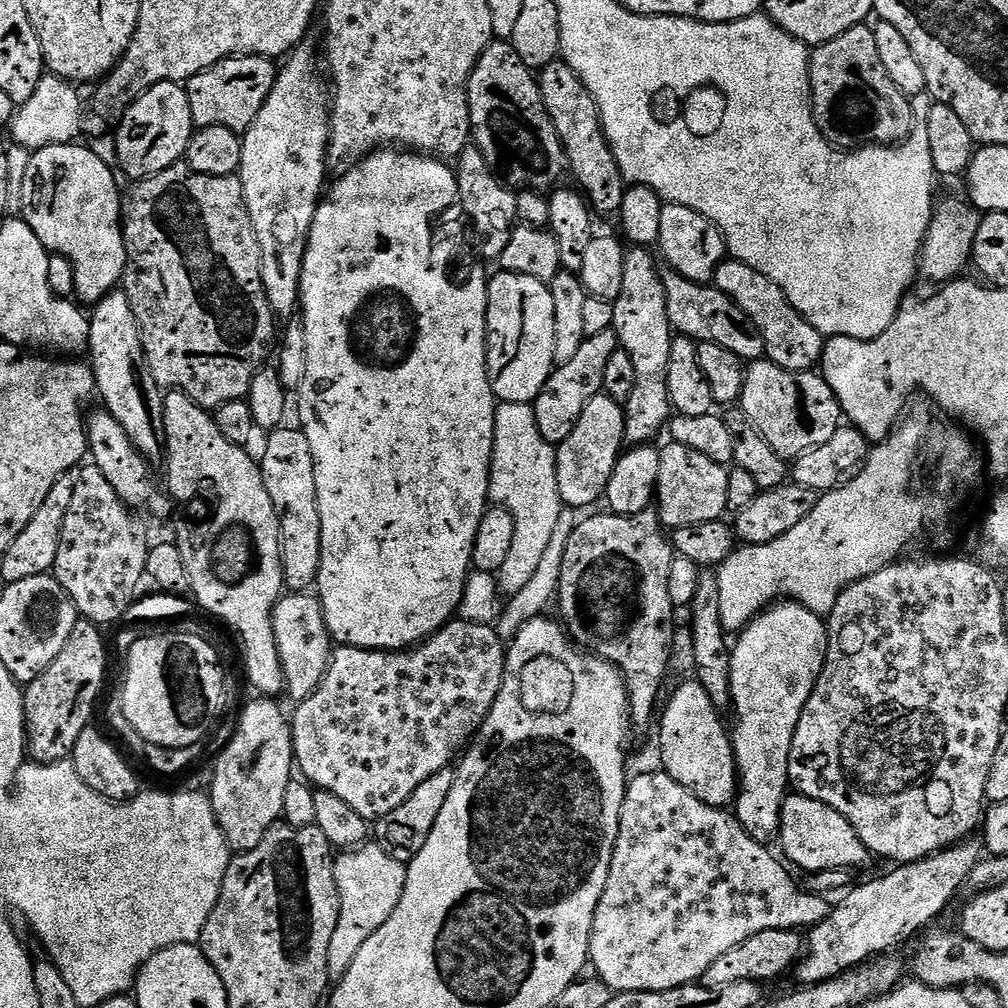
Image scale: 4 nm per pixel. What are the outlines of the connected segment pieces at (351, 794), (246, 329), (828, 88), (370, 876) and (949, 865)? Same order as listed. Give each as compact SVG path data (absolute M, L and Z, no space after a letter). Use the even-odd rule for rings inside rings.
M459 618L449 620L427 640L421 640L419 644L399 652L379 652L373 648L347 646L333 647L322 682L316 687L314 694L310 694L310 698L295 705L296 713L291 713L290 716L292 755L299 775L311 784L313 789L342 798L342 802L346 802L346 806L351 806L357 814L362 814L364 820L369 822L381 820L386 814L390 814L390 810L398 810L398 806L402 806L402 802L406 802L406 798L410 798L410 794L414 794L414 790L418 790L418 786L422 786L426 778L438 774L438 770L449 767L467 749L472 737L486 722L498 698L498 690L502 690L505 655L506 642L492 624L475 624Z
M181 162L162 170L162 174L137 180L128 188L126 199L122 204L122 227L128 255L128 261L124 267L122 290L128 295L128 301L134 310L134 318L138 322L144 347L144 358L157 384L164 390L184 392L195 404L209 410L220 408L226 402L245 399L250 390L250 382L254 382L254 374L269 363L268 355L271 352L273 355L274 341L278 336L278 324L276 328L278 317L266 298L266 286L262 286L258 234L254 234L254 226L250 222L250 210L246 210L246 198L242 194L239 175L200 174L195 172L187 162Z
M865 24L830 38L830 42L815 45L808 62L808 85L812 91L812 113L816 125L829 144L841 149L852 150L857 146L873 144L898 144L908 137L912 129L912 102L894 86L890 74L886 74L874 43L874 34Z
M365 842L358 848L341 851L335 857L332 869L338 886L340 917L330 938L328 979L339 982L346 970L350 970L358 950L362 950L368 939L374 938L374 934L386 926L390 914L398 910L398 902L402 902L402 894L406 890L408 865L398 862L398 858L390 858L390 854L376 843Z
M972 838L965 839L961 843L954 844L950 848L943 848L942 851L935 852L933 856L927 856L913 864L893 867L891 869L893 872L888 872L885 876L870 881L869 884L860 884L856 889L853 887L845 891L839 897L840 905L837 903L832 913L821 924L815 924L807 933L806 955L794 969L794 976L801 980L799 983L811 986L833 980L835 976L841 976L843 972L848 972L860 964L866 964L873 958L891 953L896 950L892 948L898 947L907 936L920 931L923 933L929 927L927 924L935 916L940 916L947 910L948 903L956 896L956 891L963 884L969 883L970 870L974 870L974 866L982 859L981 845L979 843L976 845L974 841L975 839Z

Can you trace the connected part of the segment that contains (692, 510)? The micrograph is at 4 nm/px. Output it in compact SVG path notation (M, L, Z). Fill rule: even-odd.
M668 442L660 456L660 469L654 472L654 504L661 525L671 530L694 526L694 522L721 519L729 511L726 502L728 473L729 469L725 465L706 458L706 454L698 454L698 450L690 450L685 444Z

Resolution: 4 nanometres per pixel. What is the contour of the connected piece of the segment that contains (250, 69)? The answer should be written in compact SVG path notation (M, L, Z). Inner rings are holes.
M230 56L214 66L194 74L186 81L190 98L190 114L196 128L222 126L226 130L243 134L258 118L258 110L266 102L276 81L277 65L266 56Z

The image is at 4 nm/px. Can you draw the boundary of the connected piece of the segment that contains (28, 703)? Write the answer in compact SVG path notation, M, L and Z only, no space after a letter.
M83 618L77 619L74 631L58 658L34 678L24 688L24 735L26 737L26 752L37 764L53 764L59 760L71 757L74 746L82 734L93 723L92 711L96 708L96 699L104 688L104 675L108 672L108 648L104 645L101 625L91 624Z

